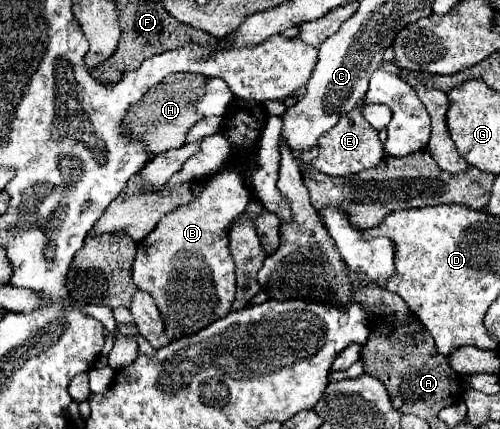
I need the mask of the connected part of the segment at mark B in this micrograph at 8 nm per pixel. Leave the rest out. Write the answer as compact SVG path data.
M224 169L216 173L188 205L164 215L160 223L138 241L132 279L138 289L154 297L164 315L166 333L172 339L192 335L230 313L236 281L234 261L228 249L228 231L248 201L250 193L244 189L242 177L234 169Z

